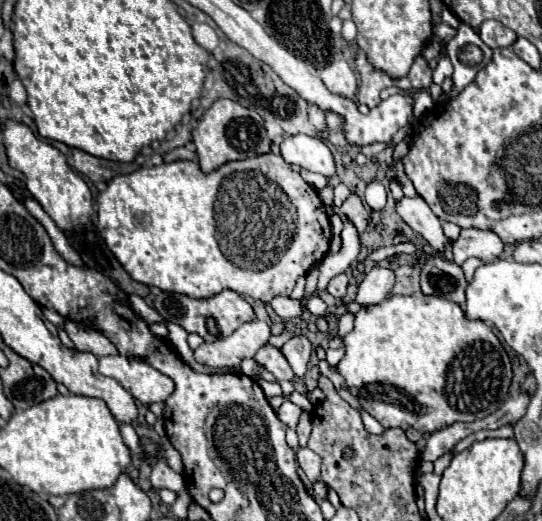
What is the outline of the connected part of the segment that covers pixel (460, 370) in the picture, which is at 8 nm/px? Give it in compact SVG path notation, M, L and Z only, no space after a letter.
M420 294L420 296L390 296L390 298L386 298L384 302L380 302L376 306L360 308L360 312L356 314L354 330L344 336L344 346L346 346L346 356L338 364L338 372L344 376L348 390L354 396L358 396L362 408L368 410L384 428L402 428L402 430L414 428L420 434L432 434L432 432L436 432L440 428L446 428L446 426L450 426L454 422L480 420L480 418L492 414L494 410L498 410L500 404L504 404L504 400L508 396L510 382L512 382L510 358L508 358L504 348L502 348L502 356L500 356L500 340L492 332L492 328L486 326L482 320L468 320L458 304L454 304L450 300L444 300L440 296L424 296L424 294Z

